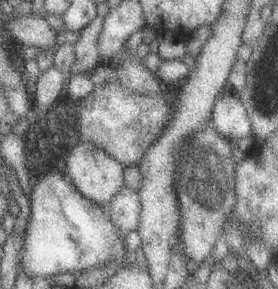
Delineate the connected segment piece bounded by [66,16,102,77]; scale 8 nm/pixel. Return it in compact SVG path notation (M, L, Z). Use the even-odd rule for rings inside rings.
M95 17L87 26L71 36L74 51L74 62L71 64L67 77L72 74L91 72L98 65L96 40L102 25L102 18Z

